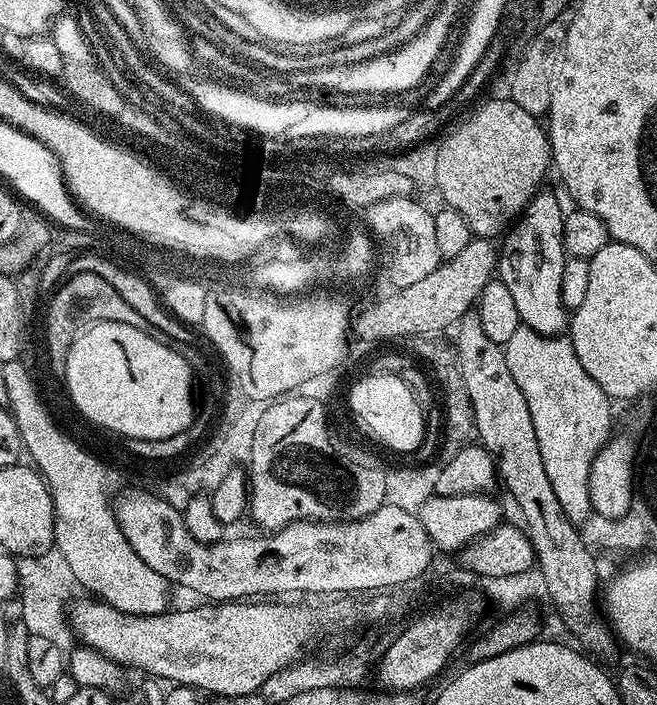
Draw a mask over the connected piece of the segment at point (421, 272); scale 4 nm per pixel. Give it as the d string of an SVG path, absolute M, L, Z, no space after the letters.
M411 195L390 196L366 209L367 228L378 249L378 268L384 271L387 287L392 289L421 281L442 263L434 238L434 215L419 199L414 199Z

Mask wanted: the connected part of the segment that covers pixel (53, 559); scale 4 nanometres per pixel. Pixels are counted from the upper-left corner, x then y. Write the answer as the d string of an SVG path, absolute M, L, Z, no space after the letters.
M54 546L44 555L19 557L16 569L19 576L18 599L28 632L32 636L49 639L65 652L69 651L73 647L74 637L69 621L66 619L68 614L66 600L71 588L76 584L70 564L63 557L62 552Z

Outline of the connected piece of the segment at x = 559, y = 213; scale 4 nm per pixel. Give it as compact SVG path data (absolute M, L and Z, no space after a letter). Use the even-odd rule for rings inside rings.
M541 190L507 229L504 245L498 248L498 278L518 306L521 325L543 336L559 336L570 324L569 309L562 302L565 215L566 208L560 205L559 198Z

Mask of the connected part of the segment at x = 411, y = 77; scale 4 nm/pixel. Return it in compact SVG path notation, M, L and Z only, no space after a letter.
M440 3L430 22L410 42L393 52L371 59L369 62L351 64L346 68L316 68L312 73L315 86L344 94L394 94L416 87L437 60L454 22L462 11L463 7L459 4Z

